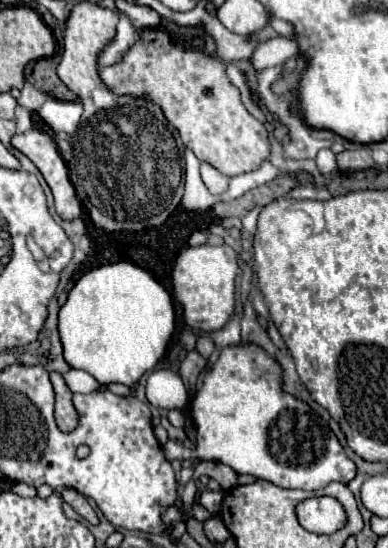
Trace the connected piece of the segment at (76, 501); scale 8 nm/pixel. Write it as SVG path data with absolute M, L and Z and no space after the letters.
M64 488L64 490L60 492L60 496L62 496L64 502L68 502L68 504L70 504L82 518L86 518L90 524L98 524L98 516L96 516L94 508L88 504L88 500L86 500L78 490L74 490L74 488Z

